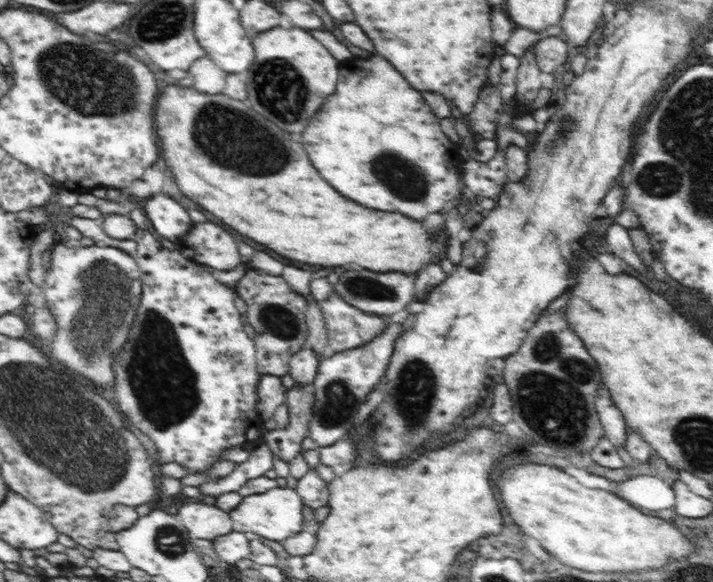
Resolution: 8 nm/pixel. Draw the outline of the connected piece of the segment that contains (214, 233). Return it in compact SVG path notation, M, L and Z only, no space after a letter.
M194 222L188 234L174 242L182 256L218 271L231 271L242 264L234 236L210 222Z

